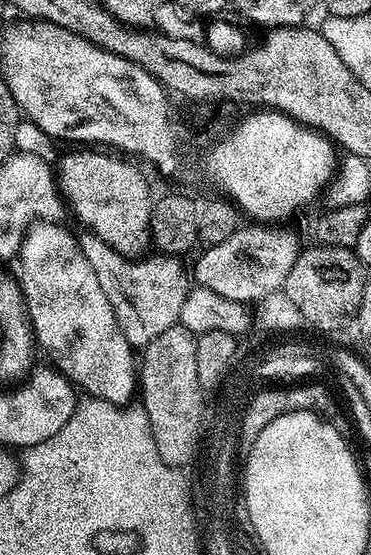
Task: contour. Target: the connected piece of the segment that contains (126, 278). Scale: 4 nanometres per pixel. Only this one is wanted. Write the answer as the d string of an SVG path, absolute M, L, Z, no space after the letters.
M87 229L81 232L77 234L78 246L84 259L91 264L104 295L112 303L117 322L132 347L145 347L161 332L179 322L180 308L190 290L190 279L177 256L129 257L116 251L94 232Z

